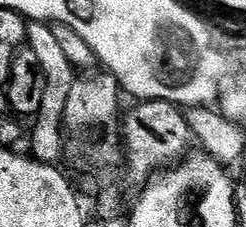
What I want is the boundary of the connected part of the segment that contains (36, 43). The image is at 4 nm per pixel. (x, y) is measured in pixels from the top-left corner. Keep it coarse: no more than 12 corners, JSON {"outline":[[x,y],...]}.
{"outline":[[44,21],[27,25],[26,45],[45,74],[30,155],[65,154],[65,104],[77,72]]}

